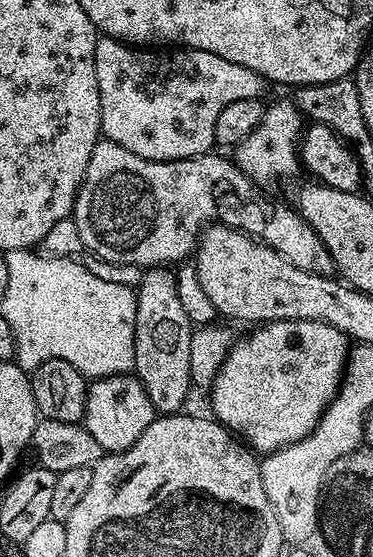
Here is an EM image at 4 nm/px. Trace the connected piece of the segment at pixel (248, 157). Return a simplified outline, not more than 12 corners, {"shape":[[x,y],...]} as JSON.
{"shape":[[267,104],[236,147],[238,170],[263,187],[300,173],[304,118]]}

